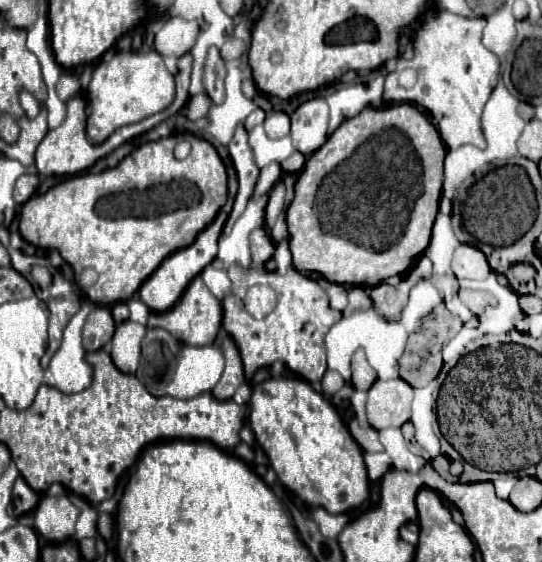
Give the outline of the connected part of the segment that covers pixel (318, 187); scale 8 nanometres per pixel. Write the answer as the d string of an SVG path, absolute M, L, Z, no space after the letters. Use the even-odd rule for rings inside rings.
M391 103L381 107L365 107L359 117L353 117L353 121L343 121L341 127L337 127L325 145L317 149L305 163L297 183L295 183L295 199L287 209L287 225L289 225L289 245L293 253L293 265L299 271L317 271L325 275L329 281L341 283L341 285L377 285L385 281L391 275L401 275L409 269L411 261L421 255L431 239L431 227L439 209L439 195L443 185L443 159L445 159L445 143L439 135L439 131L431 125L431 121L425 117L421 109L417 109L411 103Z

